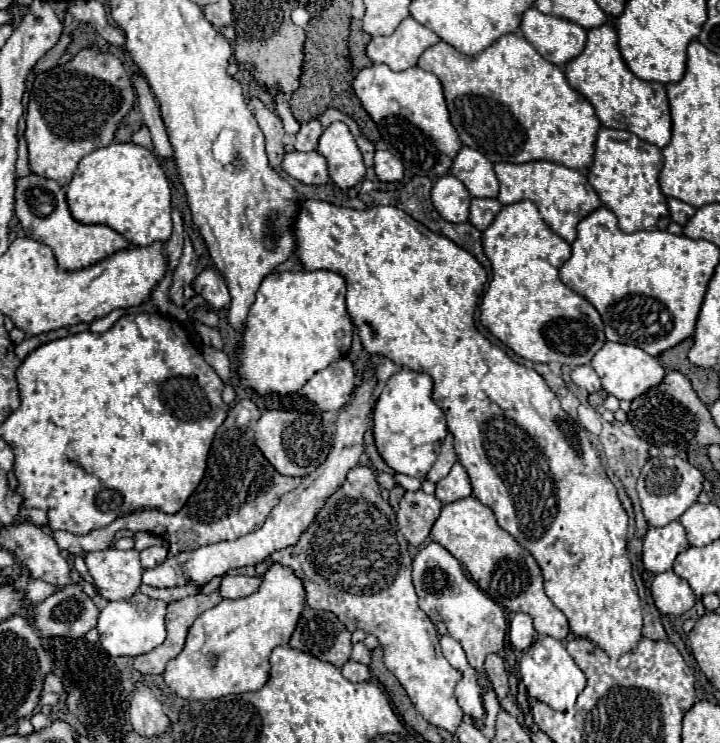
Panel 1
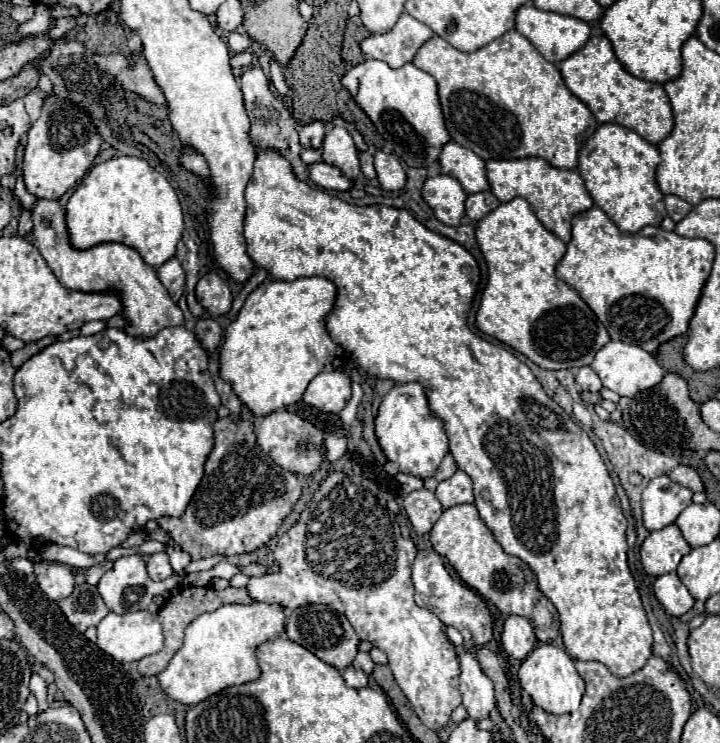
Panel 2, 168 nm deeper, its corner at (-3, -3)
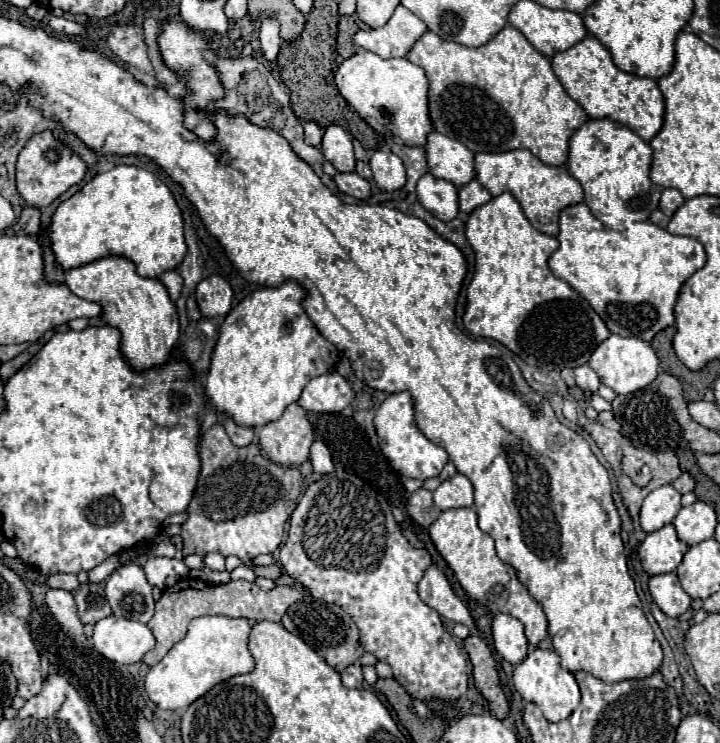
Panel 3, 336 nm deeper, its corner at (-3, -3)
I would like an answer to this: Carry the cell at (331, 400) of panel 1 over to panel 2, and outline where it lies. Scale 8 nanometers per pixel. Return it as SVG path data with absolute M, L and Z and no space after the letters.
M341 370L317 374L303 394L305 404L331 414L339 414L347 406L349 398L351 398L351 380Z

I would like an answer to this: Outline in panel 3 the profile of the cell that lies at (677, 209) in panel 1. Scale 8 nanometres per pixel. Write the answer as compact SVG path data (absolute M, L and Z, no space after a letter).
M667 188L667 190L663 190L663 194L661 194L659 210L665 212L667 216L673 216L673 214L677 212L677 208L683 206L683 202L685 202L685 198L681 196L679 190L675 190L675 188Z

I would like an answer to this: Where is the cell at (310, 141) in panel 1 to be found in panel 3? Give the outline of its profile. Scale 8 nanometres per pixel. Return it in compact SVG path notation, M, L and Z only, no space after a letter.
M305 122L305 142L319 148L321 138L323 138L323 130L315 122Z

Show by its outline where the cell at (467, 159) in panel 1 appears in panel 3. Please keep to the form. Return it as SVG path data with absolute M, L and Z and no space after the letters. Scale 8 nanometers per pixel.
M431 132L425 144L427 164L435 178L453 182L457 188L475 178L475 154L457 140Z

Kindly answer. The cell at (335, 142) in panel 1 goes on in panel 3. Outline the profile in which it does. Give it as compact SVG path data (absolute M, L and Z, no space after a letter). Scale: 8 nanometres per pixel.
M329 126L323 136L323 156L329 160L337 172L353 172L355 170L355 156L353 144L347 130L341 126Z

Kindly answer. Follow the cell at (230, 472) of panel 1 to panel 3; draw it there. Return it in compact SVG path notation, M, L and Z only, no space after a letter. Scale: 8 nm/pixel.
M213 424L203 432L201 440L201 474L193 494L193 500L187 508L189 518L181 524L183 538L183 554L199 554L205 556L209 552L221 552L223 556L239 556L241 560L249 560L259 554L275 554L285 536L285 522L295 510L301 490L303 478L297 468L285 468L281 464L271 462L257 444L235 446L231 444L227 432L221 424Z

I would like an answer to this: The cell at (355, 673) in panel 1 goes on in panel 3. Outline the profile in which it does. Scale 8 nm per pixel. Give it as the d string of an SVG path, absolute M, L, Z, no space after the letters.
M355 662L355 664L347 666L347 668L341 672L341 678L343 678L343 684L345 684L347 688L361 688L361 686L363 686L361 662Z

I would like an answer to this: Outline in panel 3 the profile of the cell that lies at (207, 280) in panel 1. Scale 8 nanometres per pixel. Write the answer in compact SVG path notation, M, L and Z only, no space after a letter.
M217 274L201 280L195 288L197 304L203 316L213 318L213 316L227 316L231 310L231 286Z

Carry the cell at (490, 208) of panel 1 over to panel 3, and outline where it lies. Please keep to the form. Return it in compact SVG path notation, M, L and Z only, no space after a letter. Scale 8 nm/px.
M469 182L467 186L459 188L459 208L465 212L465 214L471 214L477 206L483 206L491 200L491 194L477 182Z

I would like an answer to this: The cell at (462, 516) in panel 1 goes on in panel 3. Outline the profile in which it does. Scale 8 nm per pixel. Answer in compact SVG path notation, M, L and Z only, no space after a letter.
M451 508L451 510L441 512L441 516L429 526L429 536L435 548L439 550L439 554L449 564L449 568L455 572L463 590L473 600L485 604L495 614L505 612L521 620L525 626L525 636L531 644L537 646L541 640L547 638L549 622L541 604L531 598L527 588L517 578L515 568L499 560L493 538L477 526L477 514L473 508Z

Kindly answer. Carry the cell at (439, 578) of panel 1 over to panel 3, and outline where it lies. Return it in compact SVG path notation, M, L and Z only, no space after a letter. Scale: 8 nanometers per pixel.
M431 564L425 570L425 574L419 582L419 596L427 606L435 608L443 618L447 618L451 622L465 624L469 630L475 630L475 620L469 614L467 606L453 592L449 580L445 578L445 574L435 564Z

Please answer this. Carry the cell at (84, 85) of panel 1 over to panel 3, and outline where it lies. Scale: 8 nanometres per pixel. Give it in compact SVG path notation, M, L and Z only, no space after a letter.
M51 130L37 132L25 144L17 160L17 190L29 206L47 208L53 200L65 194L73 184L79 184L87 172L87 164L67 144L57 140Z

